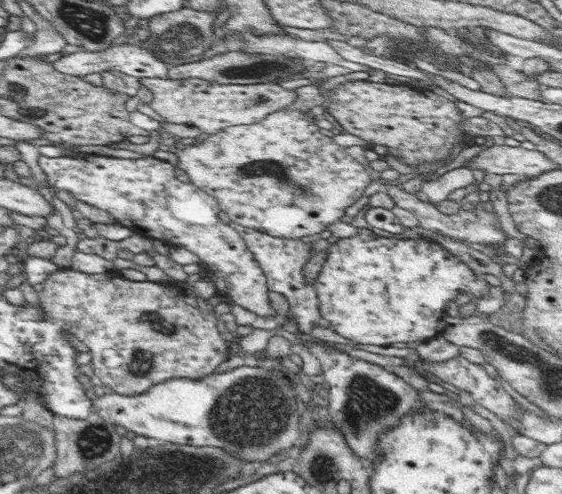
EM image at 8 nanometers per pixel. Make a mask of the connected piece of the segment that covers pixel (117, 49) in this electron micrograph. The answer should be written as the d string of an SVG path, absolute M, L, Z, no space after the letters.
M114 44L113 46L109 46L107 50L103 50L103 52L87 52L84 50L63 55L58 60L52 62L52 65L62 74L78 77L93 74L93 72L115 70L138 79L151 79L167 77L170 61L168 60L167 62L155 56L152 50L147 50L142 46Z

